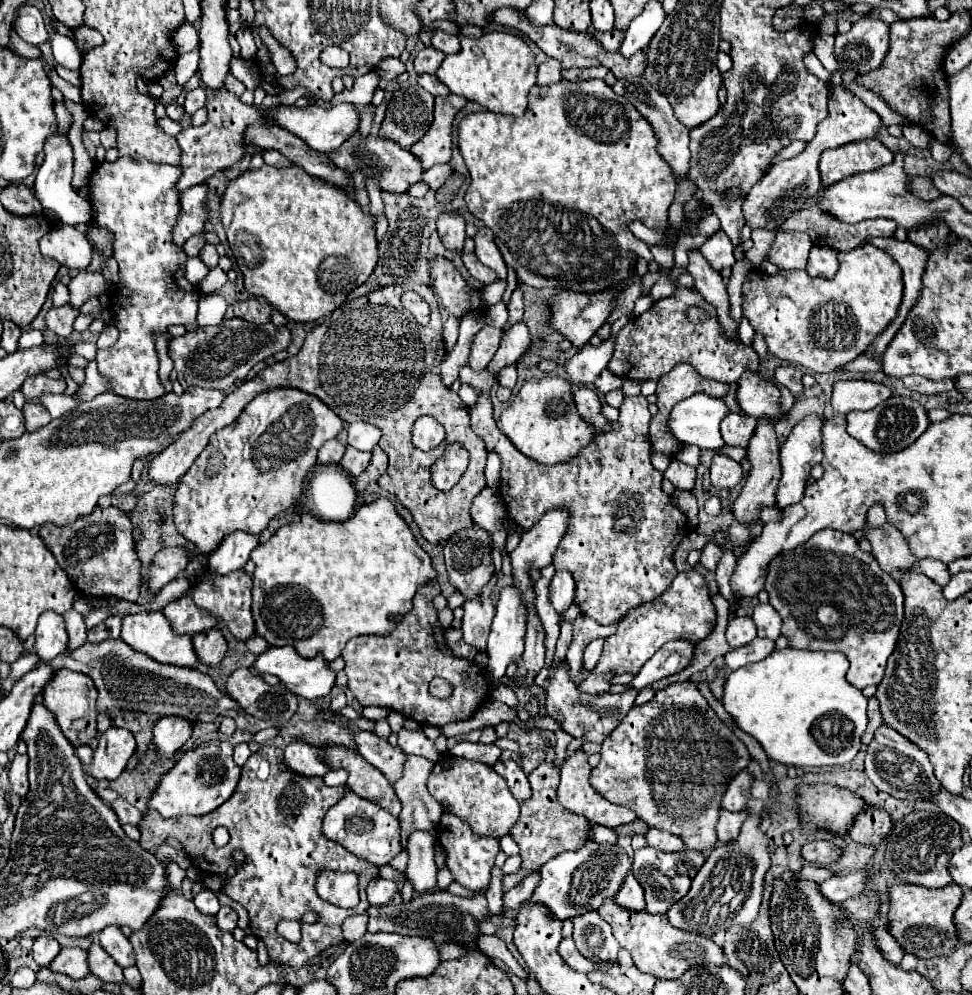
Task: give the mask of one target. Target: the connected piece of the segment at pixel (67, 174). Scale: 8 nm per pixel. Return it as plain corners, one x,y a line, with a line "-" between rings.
58,133
52,135
46,145
46,159
42,163
42,167
38,169
36,181
34,181
34,195
40,201
40,205
52,213
56,213
56,217
66,223
66,225
78,225
78,223
90,223
92,221
92,207
88,201
84,201
74,189
72,189
72,165
74,165
74,155
72,155
72,145
68,141
68,137
60,137

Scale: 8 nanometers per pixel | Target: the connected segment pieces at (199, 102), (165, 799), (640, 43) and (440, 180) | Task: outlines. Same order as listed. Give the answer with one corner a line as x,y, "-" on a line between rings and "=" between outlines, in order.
190,91
184,101
184,111
186,111
186,115
194,115
194,111
198,111
202,105
204,105
204,99
196,97
194,91
=
208,741
194,751
188,751
160,781
156,793
150,799
150,809
156,809
162,817
178,817
178,815
208,815
218,809
236,789
240,779
240,767
232,759
232,745
228,741
=
646,5
642,9
642,13
630,23
630,27
626,31
626,39
620,45
620,53
624,57
630,57
636,51
644,49
650,43
650,39
654,37
654,33
660,29
664,17
666,17
664,13
658,13
658,5
=
446,163
446,165
434,165
434,167
430,167
428,171
424,171
422,181
424,181
432,191
436,191
438,187
444,185
444,181
446,181
450,175
452,175
452,169
450,169
448,163

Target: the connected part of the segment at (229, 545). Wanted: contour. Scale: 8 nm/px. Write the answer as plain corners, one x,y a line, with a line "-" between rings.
236,531
228,535
222,545
210,555
210,571
216,575
228,575
232,571
238,571
246,565
250,551
258,545
258,537

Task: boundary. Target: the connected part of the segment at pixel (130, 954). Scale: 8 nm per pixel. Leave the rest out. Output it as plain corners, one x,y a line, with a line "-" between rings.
116,925
106,927
104,931
100,931
98,935
102,949
120,965
120,967
132,967
136,963
134,957
134,949
128,943
128,937
122,935
122,931

